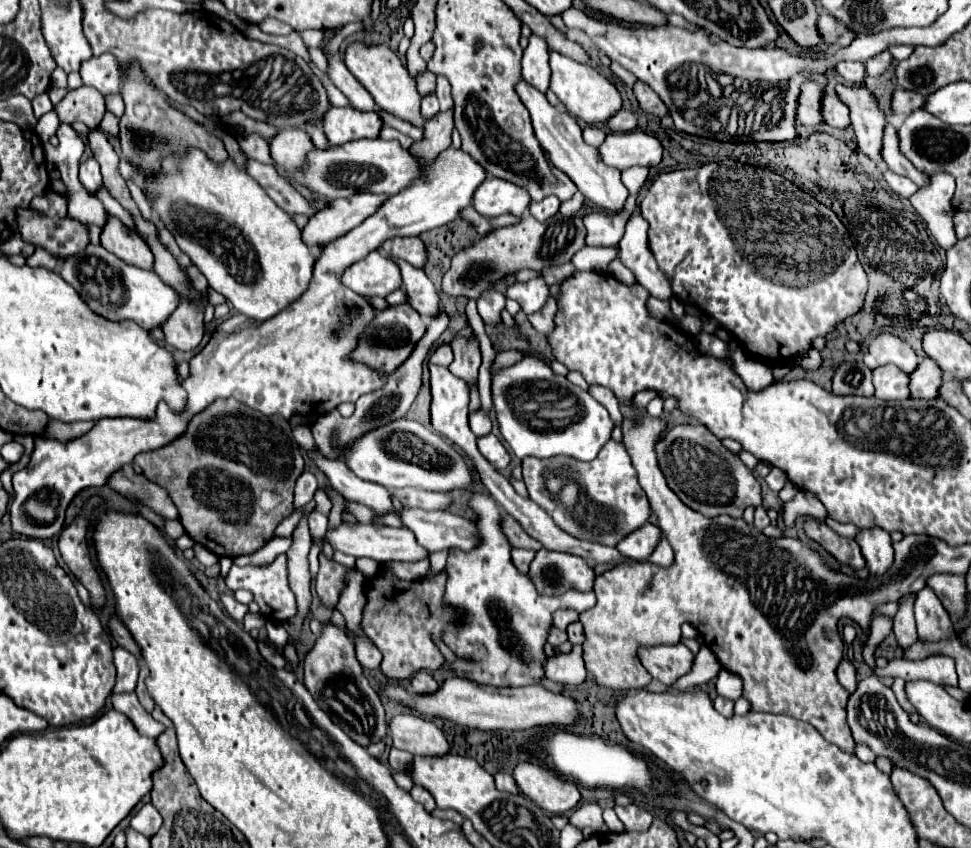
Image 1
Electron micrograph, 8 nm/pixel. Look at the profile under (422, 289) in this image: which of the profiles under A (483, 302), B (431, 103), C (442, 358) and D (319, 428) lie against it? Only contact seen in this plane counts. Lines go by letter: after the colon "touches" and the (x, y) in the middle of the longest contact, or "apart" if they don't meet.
A: apart
B: apart
C: apart
D: touches (436, 314)

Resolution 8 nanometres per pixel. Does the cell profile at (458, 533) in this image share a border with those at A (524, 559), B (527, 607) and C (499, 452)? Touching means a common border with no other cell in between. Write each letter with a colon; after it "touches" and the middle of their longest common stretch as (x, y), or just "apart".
A: apart
B: touches (473, 545)
C: apart

